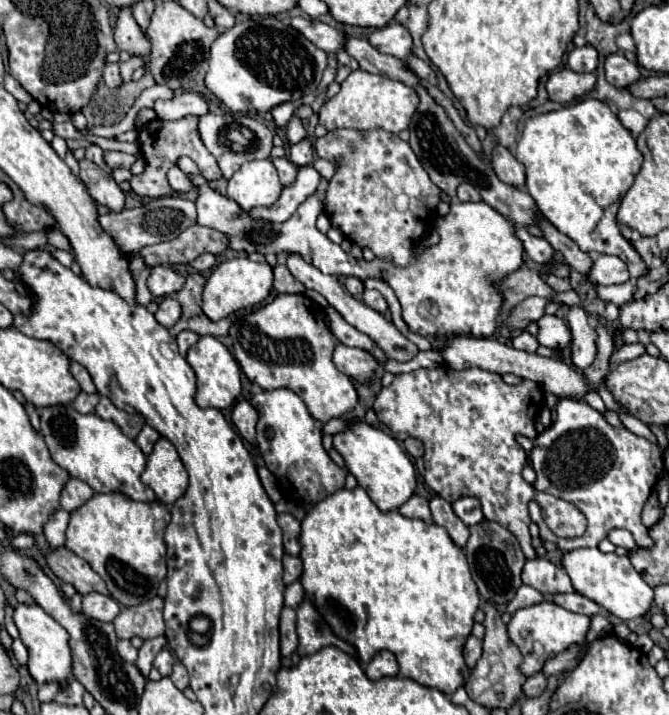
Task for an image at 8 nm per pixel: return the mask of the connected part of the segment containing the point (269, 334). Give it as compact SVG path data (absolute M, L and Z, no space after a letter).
M277 295L269 305L241 317L229 335L233 339L233 355L251 383L265 391L295 391L317 421L327 423L357 405L353 381L331 361L337 339L325 325L325 311L305 295Z

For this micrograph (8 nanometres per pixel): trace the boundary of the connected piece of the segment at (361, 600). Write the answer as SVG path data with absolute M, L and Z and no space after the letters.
M355 487L355 489L341 489L333 495L329 495L329 499L319 501L317 505L313 505L305 519L301 521L301 535L299 535L299 543L301 543L301 561L303 561L303 575L301 575L301 585L305 589L305 597L307 601L323 615L323 619L327 621L327 625L331 627L331 631L343 639L345 643L349 643L351 647L355 647L361 663L369 663L371 657L381 651L387 649L391 651L397 661L399 661L399 673L401 677L409 677L425 687L433 687L443 691L445 695L455 693L455 689L463 687L467 677L469 677L469 667L463 661L463 645L465 639L471 635L471 627L473 627L473 615L479 609L479 593L477 593L477 585L471 579L469 573L469 565L465 559L463 549L455 547L453 541L449 539L447 531L435 523L425 523L421 519L409 519L403 517L399 511L387 511L381 513L377 509L377 505L371 501L371 497L367 495L367 491L363 487Z

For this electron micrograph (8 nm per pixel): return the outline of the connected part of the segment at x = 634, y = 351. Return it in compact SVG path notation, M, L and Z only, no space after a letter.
M641 343L637 345L615 345L615 351L611 355L611 363L623 363L623 361L629 361L629 359L635 359L639 355L645 353L645 347Z

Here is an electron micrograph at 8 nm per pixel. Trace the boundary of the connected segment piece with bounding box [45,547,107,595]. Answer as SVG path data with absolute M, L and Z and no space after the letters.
M67 547L51 549L45 555L45 563L63 583L73 585L77 589L77 593L81 593L81 595L91 593L91 591L107 593L105 583L101 583L101 577L91 569L91 565L87 561L83 561L81 557L77 557Z

